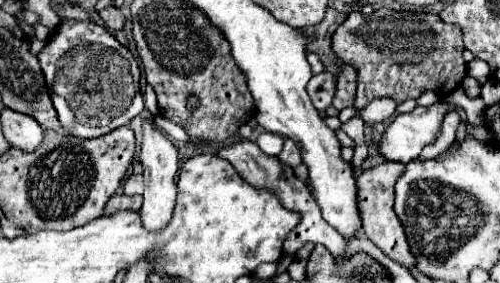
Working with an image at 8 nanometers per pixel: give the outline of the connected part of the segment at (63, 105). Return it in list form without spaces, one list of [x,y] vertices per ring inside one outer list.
[[[65,21],[53,29],[37,57],[61,127],[71,135],[81,139],[101,137],[127,125],[143,111],[139,63],[105,27],[93,21]]]

